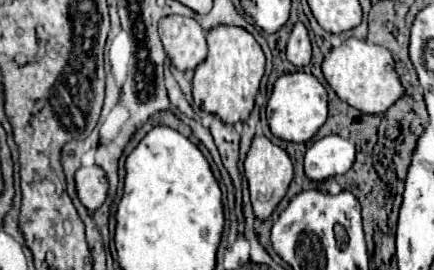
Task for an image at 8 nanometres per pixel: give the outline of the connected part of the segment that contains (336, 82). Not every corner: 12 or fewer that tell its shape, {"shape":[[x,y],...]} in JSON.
{"shape":[[355,37],[321,71],[345,103],[385,113],[403,95],[385,47]]}

